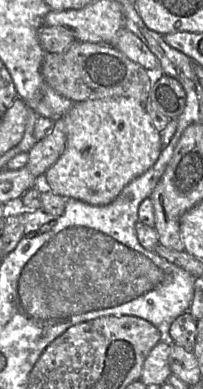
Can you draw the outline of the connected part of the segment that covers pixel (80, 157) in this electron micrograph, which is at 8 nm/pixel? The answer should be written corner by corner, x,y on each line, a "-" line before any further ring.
134,98
76,102
62,117
66,124
66,148
40,182
54,194
94,206
111,203
134,178
149,170
163,149
144,105

